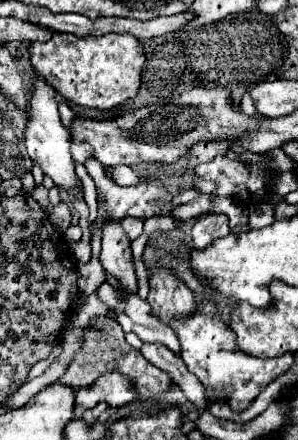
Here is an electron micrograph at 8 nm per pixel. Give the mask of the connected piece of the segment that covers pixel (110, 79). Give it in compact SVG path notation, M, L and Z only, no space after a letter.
M53 34L47 42L31 44L31 62L33 68L45 76L45 80L55 86L65 100L105 110L137 96L145 52L135 36L107 34L99 38L79 38L75 34Z

